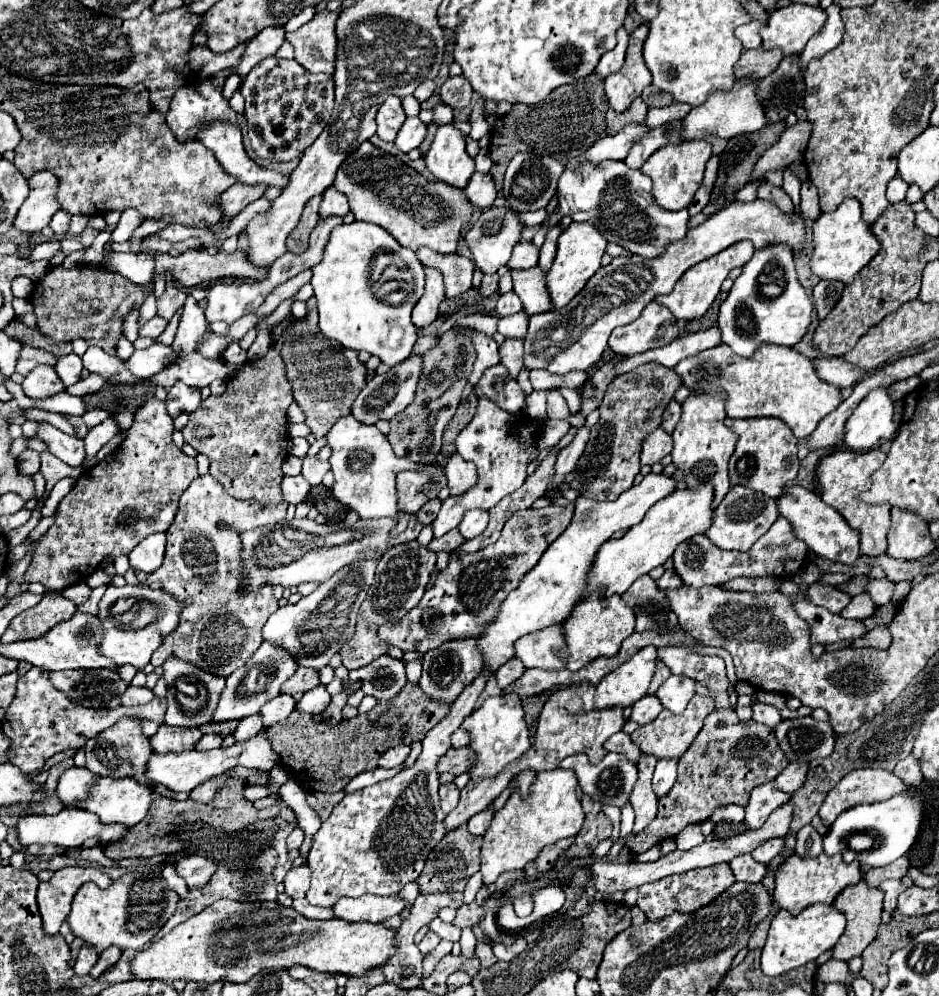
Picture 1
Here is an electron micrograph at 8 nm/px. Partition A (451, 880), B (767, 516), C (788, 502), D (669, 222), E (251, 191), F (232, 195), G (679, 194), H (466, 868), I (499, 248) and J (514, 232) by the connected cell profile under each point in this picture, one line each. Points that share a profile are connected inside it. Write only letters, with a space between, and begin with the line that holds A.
A H
B
C
D
E F
G
I J

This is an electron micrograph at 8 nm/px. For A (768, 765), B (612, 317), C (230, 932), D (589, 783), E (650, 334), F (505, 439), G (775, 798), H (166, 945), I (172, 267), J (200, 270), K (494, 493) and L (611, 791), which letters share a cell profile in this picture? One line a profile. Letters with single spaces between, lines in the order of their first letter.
A
B
C H
D L
E
F K
G
I J

